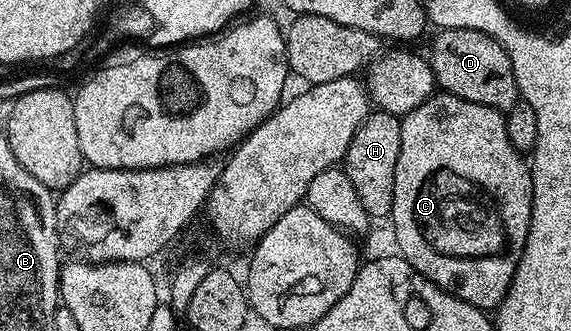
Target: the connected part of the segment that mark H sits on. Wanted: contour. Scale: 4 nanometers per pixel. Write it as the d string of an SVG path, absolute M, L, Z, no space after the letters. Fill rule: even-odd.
M383 111L369 112L368 118L358 127L354 139L350 139L350 147L346 151L342 168L354 183L354 191L358 191L358 199L362 199L362 207L366 207L369 218L391 218L394 203L394 167L398 167L398 151L402 147L401 118L393 113Z

